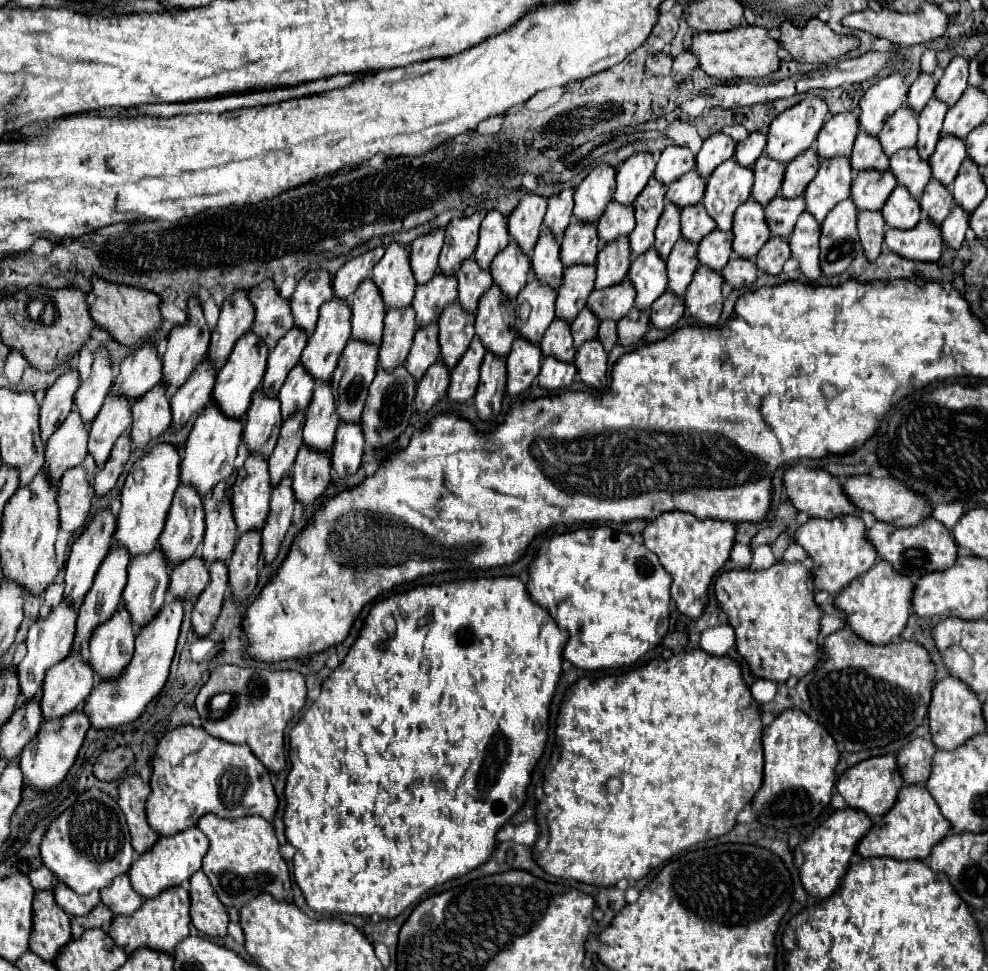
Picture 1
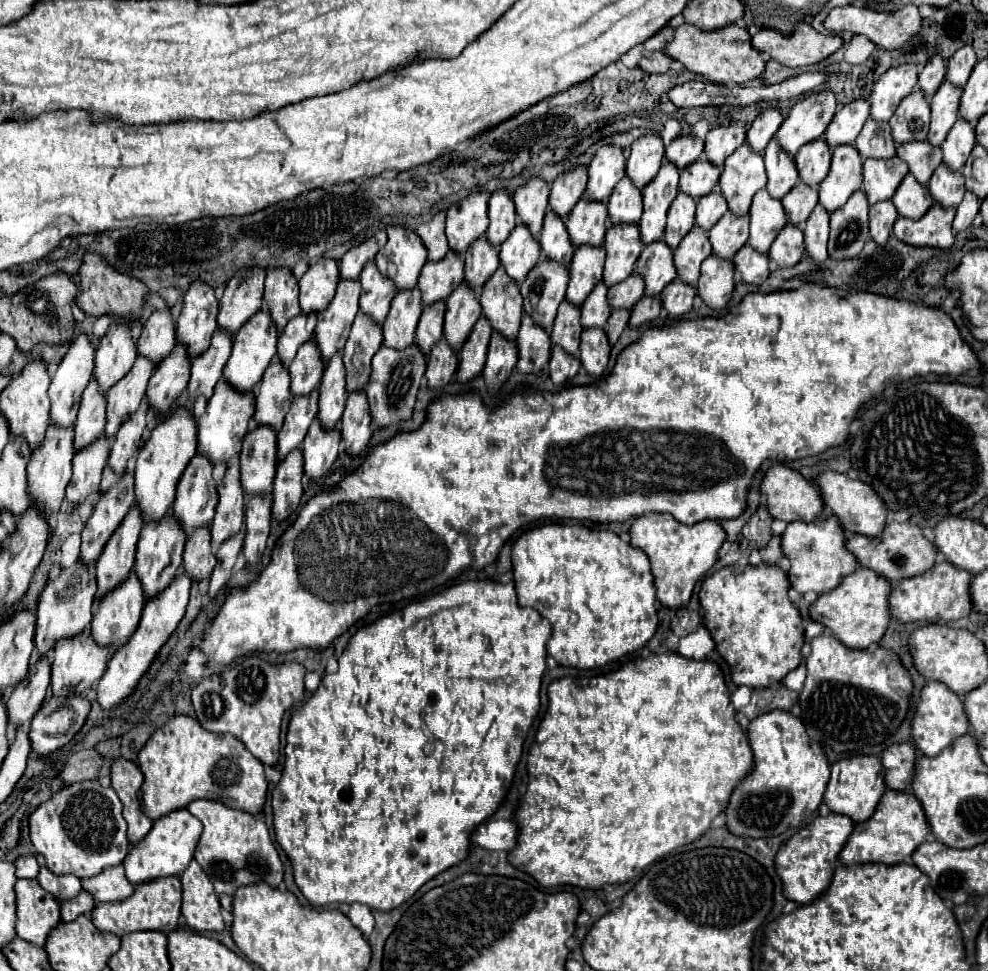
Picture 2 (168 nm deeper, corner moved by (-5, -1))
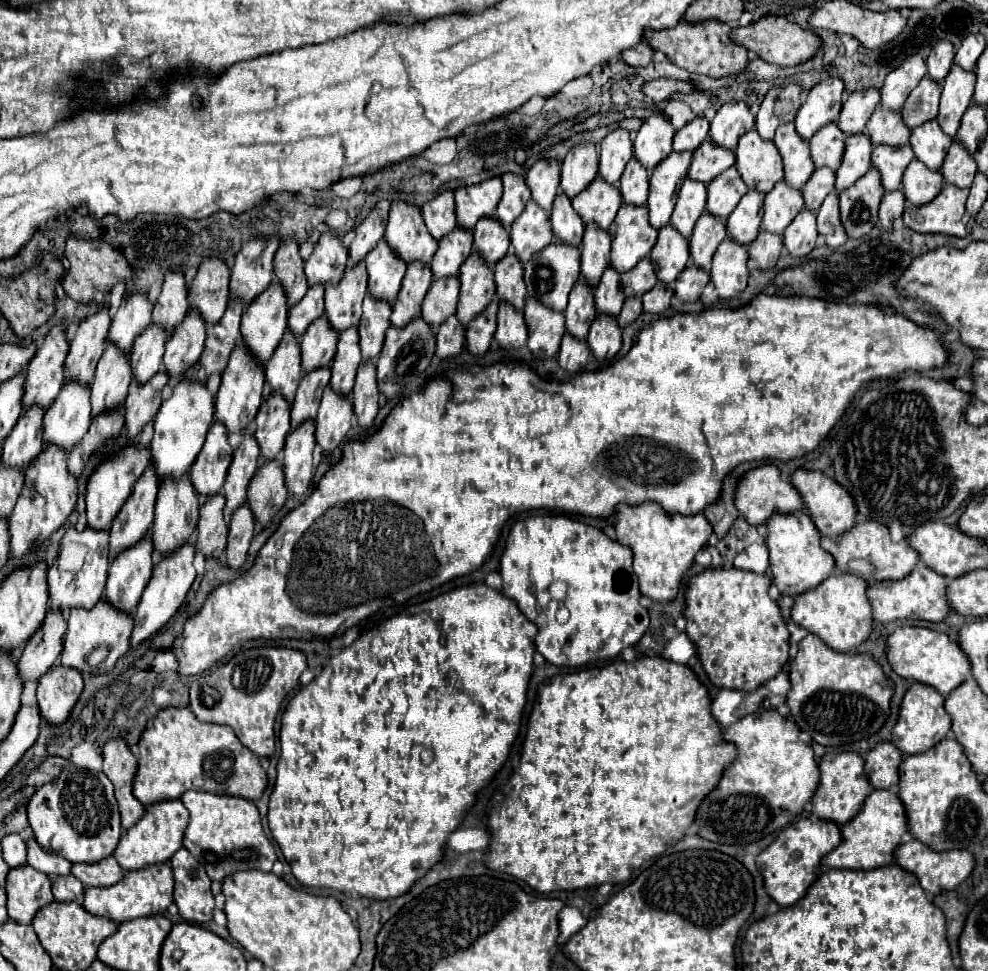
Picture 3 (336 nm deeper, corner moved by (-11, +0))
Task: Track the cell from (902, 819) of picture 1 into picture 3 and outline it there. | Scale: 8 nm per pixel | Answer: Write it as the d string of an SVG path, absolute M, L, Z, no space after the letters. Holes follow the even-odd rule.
M872 790L864 800L862 810L842 826L842 842L834 848L834 852L822 858L822 864L836 870L872 870L892 864L892 852L906 832L906 812L898 794L892 790Z

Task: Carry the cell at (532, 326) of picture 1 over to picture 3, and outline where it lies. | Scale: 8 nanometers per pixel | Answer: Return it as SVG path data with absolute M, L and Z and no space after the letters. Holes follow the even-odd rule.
M560 240L548 244L524 264L524 282L528 286L528 294L556 312L564 312L568 304L568 294L578 276L580 276L580 248L564 244Z

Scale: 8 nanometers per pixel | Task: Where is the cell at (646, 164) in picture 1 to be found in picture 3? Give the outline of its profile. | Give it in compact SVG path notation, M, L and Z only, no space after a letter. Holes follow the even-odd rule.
M652 114L638 130L634 140L634 156L648 172L652 172L652 168L656 168L656 164L672 152L672 138L674 126L670 120L662 114Z

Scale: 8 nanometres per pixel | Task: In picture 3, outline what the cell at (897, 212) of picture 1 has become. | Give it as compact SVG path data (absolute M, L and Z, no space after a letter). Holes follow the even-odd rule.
M914 158L904 172L902 186L904 186L906 200L910 204L920 206L920 204L928 204L932 196L940 192L940 188L944 186L944 178L940 170L930 170L926 164Z

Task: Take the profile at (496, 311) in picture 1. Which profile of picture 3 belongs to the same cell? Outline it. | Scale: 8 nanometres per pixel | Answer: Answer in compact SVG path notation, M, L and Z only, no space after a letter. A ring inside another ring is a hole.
M510 252L502 260L498 260L498 264L494 266L494 278L498 286L498 298L522 310L526 300L526 284L522 278L522 264L516 254Z

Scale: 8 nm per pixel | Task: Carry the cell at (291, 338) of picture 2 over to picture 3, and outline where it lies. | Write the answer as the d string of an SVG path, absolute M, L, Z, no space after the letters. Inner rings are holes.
M312 284L304 298L294 304L288 312L288 328L296 334L302 336L304 330L310 326L312 320L324 314L324 286L322 284Z

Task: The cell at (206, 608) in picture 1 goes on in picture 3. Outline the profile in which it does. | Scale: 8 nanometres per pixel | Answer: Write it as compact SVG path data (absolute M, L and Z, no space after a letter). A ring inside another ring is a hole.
M244 504L244 508L238 508L232 514L230 534L226 544L226 564L230 564L230 568L240 568L246 562L246 552L250 548L254 528L256 528L256 522L248 504Z

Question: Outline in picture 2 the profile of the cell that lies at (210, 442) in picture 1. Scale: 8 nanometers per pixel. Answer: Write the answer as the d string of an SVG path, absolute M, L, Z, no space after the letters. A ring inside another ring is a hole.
M218 381L214 387L214 395L208 401L206 413L198 421L198 455L210 459L216 463L228 463L232 457L236 457L242 449L244 435L248 433L250 417L254 415L254 397L238 397L226 381Z

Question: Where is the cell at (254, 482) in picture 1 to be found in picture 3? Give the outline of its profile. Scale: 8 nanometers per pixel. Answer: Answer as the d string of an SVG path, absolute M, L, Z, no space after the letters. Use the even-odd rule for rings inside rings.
M270 392L256 414L256 440L266 460L276 458L290 430L290 404L280 392Z

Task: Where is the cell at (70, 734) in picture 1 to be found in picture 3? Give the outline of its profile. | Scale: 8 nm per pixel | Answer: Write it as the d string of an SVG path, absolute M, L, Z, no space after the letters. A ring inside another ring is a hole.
M62 664L52 666L38 680L36 688L36 698L42 718L52 726L62 724L68 718L72 706L76 704L82 688L84 682L76 668L68 668Z

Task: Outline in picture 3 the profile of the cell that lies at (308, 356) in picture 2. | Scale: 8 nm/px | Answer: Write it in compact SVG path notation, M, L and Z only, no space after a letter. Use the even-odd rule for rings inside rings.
M326 316L316 318L302 336L302 372L312 372L320 366L328 366L336 352L338 332L328 324Z

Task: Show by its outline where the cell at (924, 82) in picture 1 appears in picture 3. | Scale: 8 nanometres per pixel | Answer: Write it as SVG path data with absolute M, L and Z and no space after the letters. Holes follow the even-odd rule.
M940 40L934 44L926 66L928 66L928 76L936 82L942 82L944 76L950 72L954 64L954 46L948 40Z

